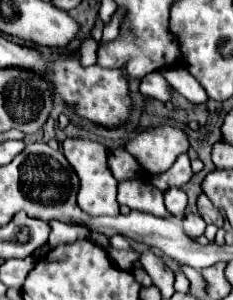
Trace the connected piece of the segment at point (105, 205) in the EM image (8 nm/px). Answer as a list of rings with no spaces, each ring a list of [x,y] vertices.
[[[67,138],[67,140],[63,140],[61,148],[63,148],[65,158],[71,162],[71,166],[75,168],[75,174],[81,180],[79,192],[77,192],[79,208],[89,216],[117,216],[119,214],[119,204],[115,200],[117,180],[111,174],[111,168],[109,168],[109,162],[107,162],[109,152],[105,150],[105,146],[99,144],[99,142],[91,142],[91,140]]]

